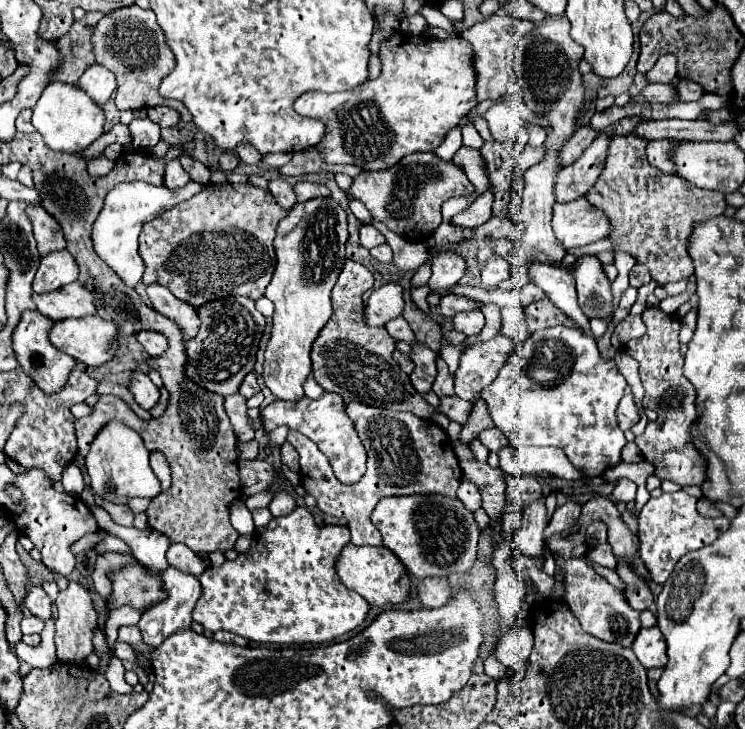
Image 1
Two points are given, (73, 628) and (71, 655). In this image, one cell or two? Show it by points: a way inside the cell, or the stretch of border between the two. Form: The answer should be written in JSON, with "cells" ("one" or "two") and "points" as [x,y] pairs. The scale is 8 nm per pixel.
{"cells":"one","points":[[72,642]]}

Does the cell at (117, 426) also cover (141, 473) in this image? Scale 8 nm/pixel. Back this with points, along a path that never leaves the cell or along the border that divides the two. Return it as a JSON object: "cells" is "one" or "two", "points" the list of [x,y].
{"cells":"one","points":[[129,450]]}

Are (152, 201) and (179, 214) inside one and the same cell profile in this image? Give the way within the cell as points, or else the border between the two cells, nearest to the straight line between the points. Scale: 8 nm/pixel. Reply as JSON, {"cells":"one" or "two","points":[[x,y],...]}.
{"cells":"two","points":[[139,239],[146,223],[153,221],[158,215],[164,214],[174,205],[187,201],[190,197],[197,195],[207,186]]}

